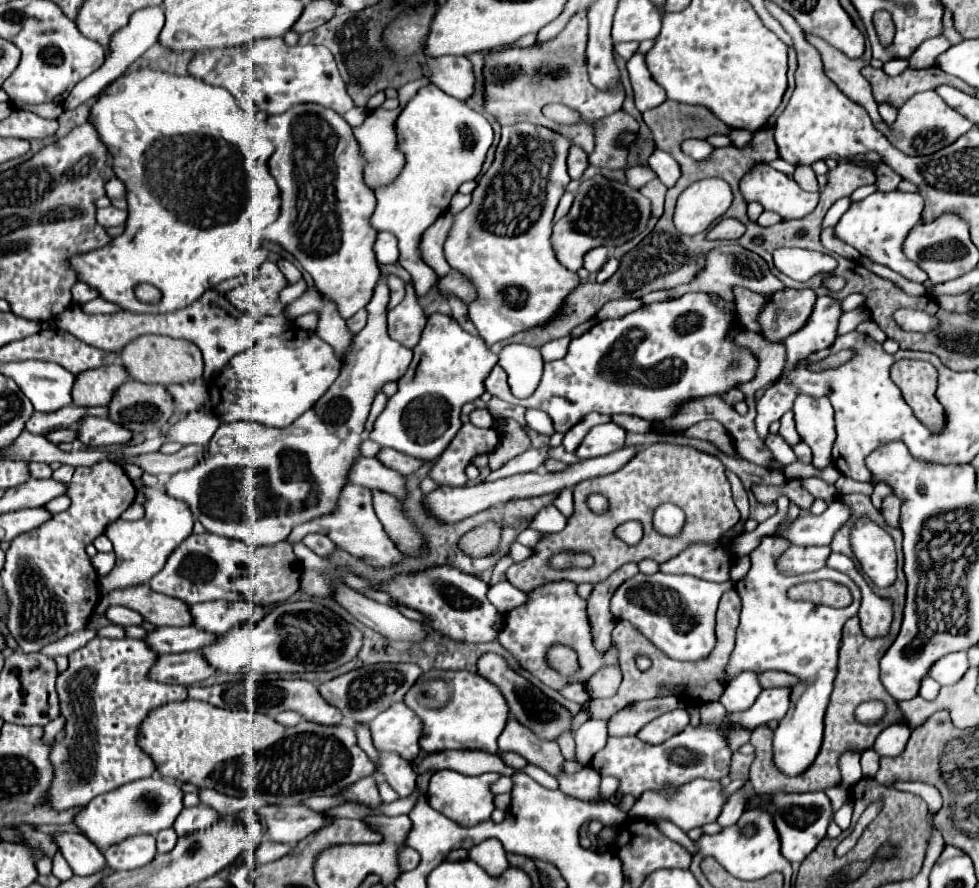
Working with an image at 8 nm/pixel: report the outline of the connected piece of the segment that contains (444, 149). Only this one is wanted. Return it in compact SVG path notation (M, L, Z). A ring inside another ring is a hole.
M426 85L416 93L416 97L400 113L396 133L398 147L406 155L406 165L392 185L374 191L378 203L370 223L374 229L390 231L398 237L398 261L412 275L416 295L424 297L438 277L418 255L420 235L440 217L440 213L448 209L448 203L458 187L464 181L476 179L494 135L482 113L472 111L462 101L440 91L436 85Z

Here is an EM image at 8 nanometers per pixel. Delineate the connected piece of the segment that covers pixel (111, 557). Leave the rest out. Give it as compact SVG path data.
M110 551L104 555L106 559L102 559L102 553L98 553L96 557L92 557L92 563L96 567L96 571L100 571L100 575L108 575L112 571L112 567L116 565L116 553Z

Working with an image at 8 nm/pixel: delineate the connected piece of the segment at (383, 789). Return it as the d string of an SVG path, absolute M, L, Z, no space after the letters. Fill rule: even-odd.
M374 773L374 777L378 779L378 790L382 802L391 803L399 798L398 794L386 782L380 783L380 775Z

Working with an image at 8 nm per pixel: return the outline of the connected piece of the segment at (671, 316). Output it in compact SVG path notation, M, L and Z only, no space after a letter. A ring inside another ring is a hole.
M686 293L684 297L672 301L644 305L638 311L632 311L620 319L600 321L582 337L572 339L564 359L550 361L544 365L542 381L528 399L516 399L510 393L506 373L498 365L488 373L484 387L488 387L490 395L502 401L548 413L554 423L554 429L560 433L566 433L572 425L576 425L592 411L606 415L628 413L644 417L648 421L664 419L674 415L674 411L690 397L716 395L754 377L758 365L756 359L746 349L738 349L732 341L726 341L726 331L732 323L734 317L718 311L706 293Z

